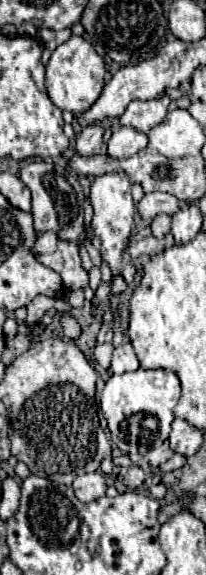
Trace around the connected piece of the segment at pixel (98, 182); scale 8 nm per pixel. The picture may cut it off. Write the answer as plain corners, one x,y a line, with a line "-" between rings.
114,171
114,173
94,177
92,187
90,187
90,203
94,207
92,243
102,253
102,257
108,261
112,275
118,275
122,271
122,251
128,245
128,235
132,231
132,223
136,215
130,191
132,191
132,183
124,171

